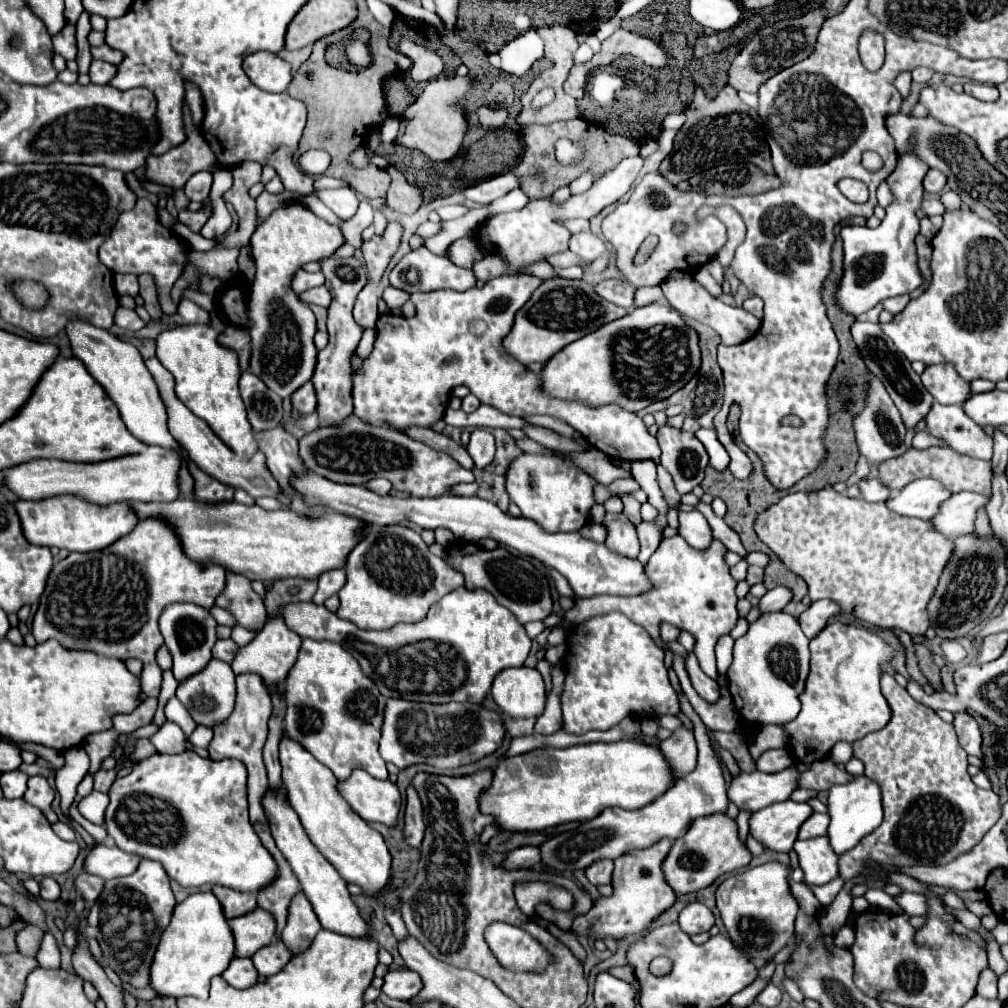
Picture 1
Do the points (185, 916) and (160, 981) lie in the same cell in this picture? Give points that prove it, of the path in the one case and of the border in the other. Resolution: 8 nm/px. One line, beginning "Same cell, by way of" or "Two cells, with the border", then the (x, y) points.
Same cell, by way of (186, 943)

